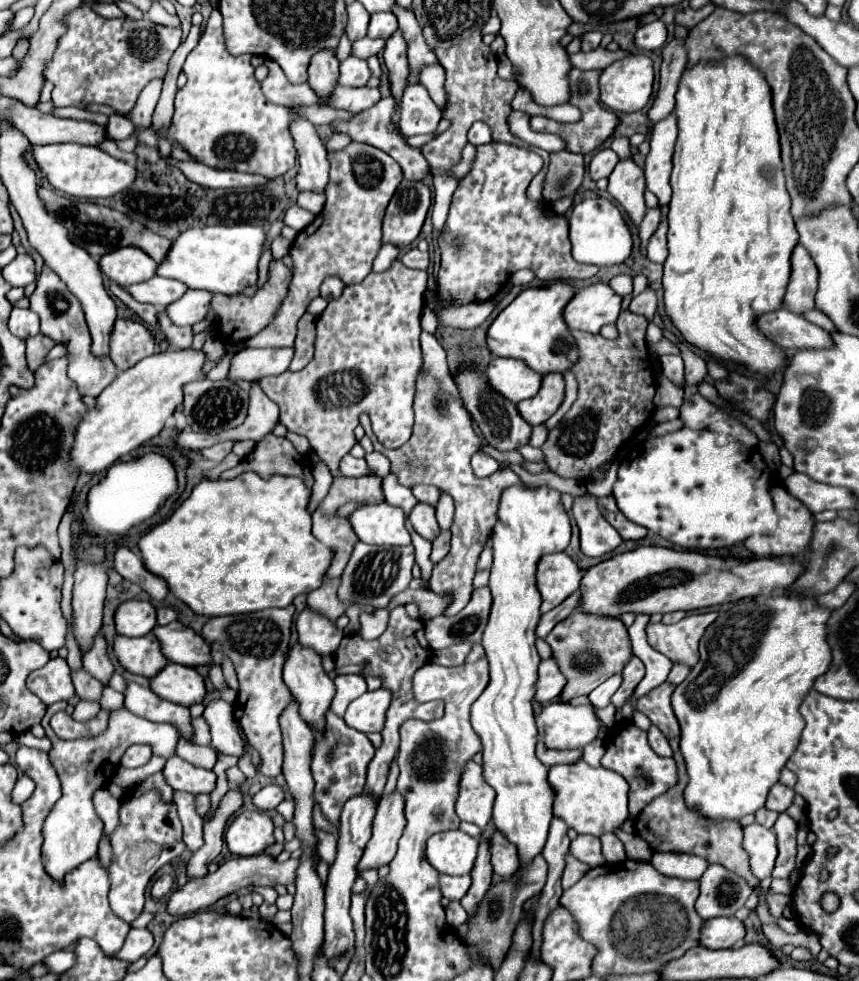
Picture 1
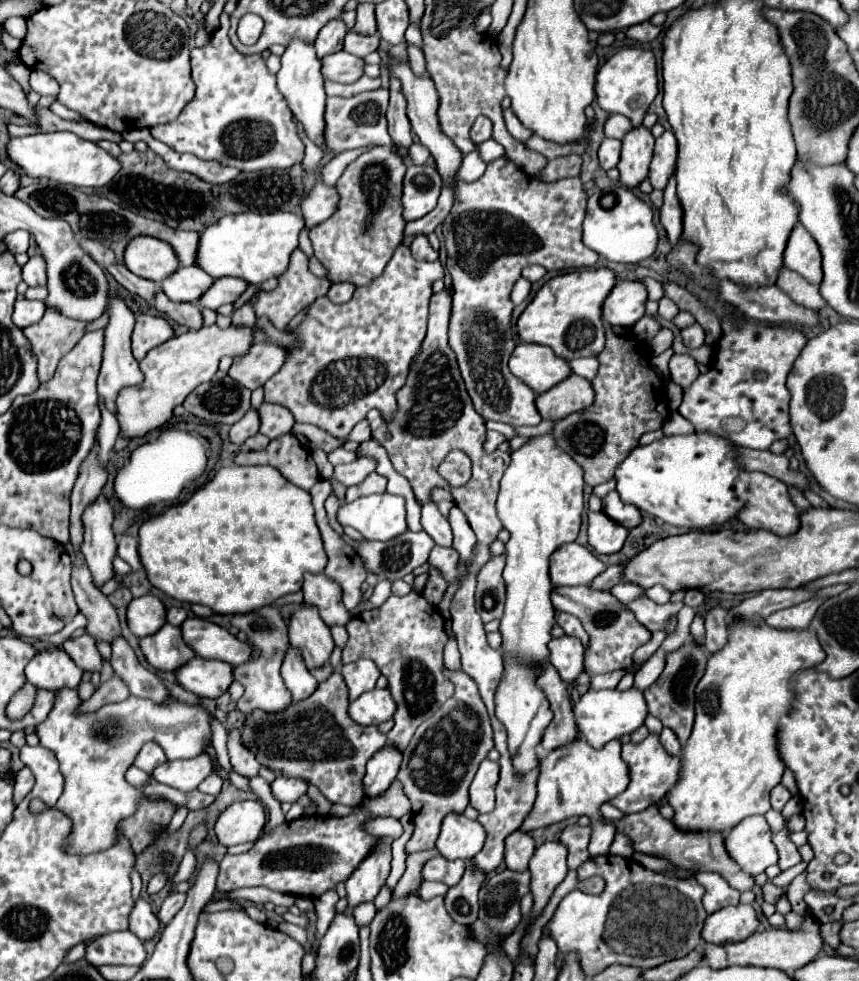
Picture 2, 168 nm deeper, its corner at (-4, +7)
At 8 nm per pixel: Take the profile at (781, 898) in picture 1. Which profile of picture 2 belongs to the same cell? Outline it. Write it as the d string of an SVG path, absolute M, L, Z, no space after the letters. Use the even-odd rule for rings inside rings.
M769 880L762 886L762 891L764 900L771 904L776 904L779 897L784 894L781 888L774 886Z

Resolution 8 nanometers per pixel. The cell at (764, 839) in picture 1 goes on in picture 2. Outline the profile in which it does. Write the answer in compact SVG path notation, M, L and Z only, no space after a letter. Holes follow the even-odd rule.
M750 816L734 826L726 836L726 850L744 868L744 872L752 876L764 872L772 864L778 864L772 830L764 816Z

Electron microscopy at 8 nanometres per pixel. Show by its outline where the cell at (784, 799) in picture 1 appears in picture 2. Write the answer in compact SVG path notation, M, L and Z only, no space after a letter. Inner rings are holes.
M776 784L776 786L772 788L772 792L770 792L770 800L772 800L772 808L774 808L774 810L782 810L784 804L786 804L790 798L792 798L790 792L788 792L782 784Z

